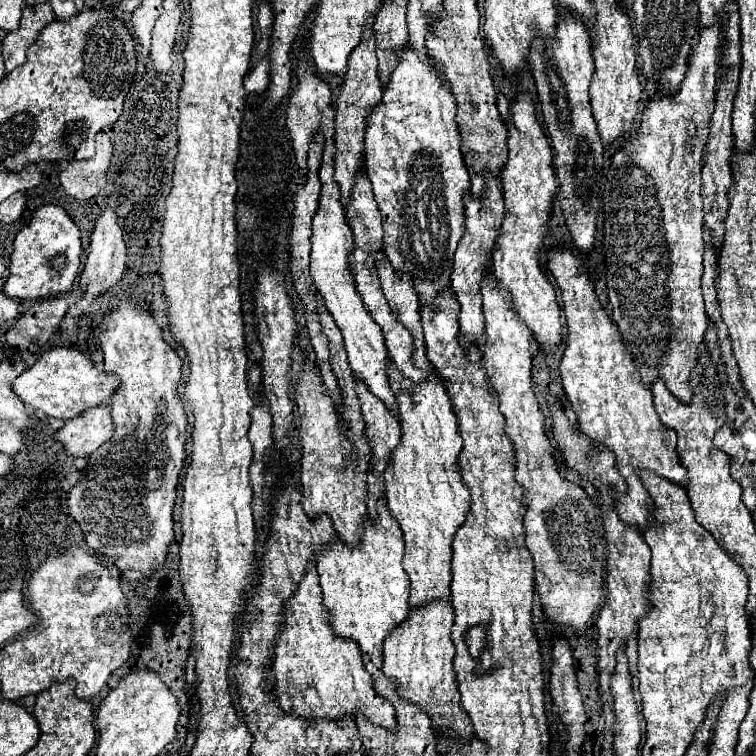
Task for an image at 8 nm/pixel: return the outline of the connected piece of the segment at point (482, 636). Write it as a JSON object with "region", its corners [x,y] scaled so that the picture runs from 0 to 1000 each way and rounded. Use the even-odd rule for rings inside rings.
{"region":[[[630,828],[630,831],[622,831],[622,833],[614,839],[616,852],[619,852],[619,860],[622,860],[622,868],[635,870],[635,862],[646,857],[643,833],[646,833],[646,831],[640,831],[640,828]]]}

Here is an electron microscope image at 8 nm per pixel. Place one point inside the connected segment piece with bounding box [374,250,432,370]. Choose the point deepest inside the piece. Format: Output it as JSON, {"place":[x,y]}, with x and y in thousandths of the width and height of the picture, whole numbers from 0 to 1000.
{"place":[526,381]}

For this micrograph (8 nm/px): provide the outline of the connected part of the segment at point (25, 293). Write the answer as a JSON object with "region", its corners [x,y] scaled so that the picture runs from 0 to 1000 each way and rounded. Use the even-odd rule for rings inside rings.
{"region":[[[63,270],[50,275],[42,291],[24,307],[19,317],[19,333],[11,357],[13,365],[3,386],[19,397],[50,397],[93,386],[106,357],[108,331],[106,304],[79,272]]]}

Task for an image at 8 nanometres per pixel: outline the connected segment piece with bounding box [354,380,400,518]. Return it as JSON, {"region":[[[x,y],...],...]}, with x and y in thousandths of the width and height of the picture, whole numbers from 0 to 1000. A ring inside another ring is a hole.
{"region":[[[471,503],[468,516],[474,521],[476,529],[476,540],[479,540],[479,553],[484,558],[481,566],[481,577],[489,587],[489,616],[487,616],[487,630],[484,630],[484,640],[487,640],[487,656],[484,656],[484,669],[487,669],[487,683],[495,685],[497,683],[497,664],[503,656],[503,643],[508,643],[508,622],[511,614],[516,608],[519,595],[529,587],[529,556],[519,548],[519,542],[513,537],[505,534],[505,529],[500,524],[495,524],[492,519],[487,519],[487,511],[479,503]]]}

